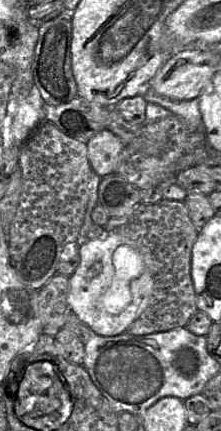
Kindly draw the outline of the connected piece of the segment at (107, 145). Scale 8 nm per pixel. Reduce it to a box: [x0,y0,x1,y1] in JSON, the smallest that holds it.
[87,129,123,177]

